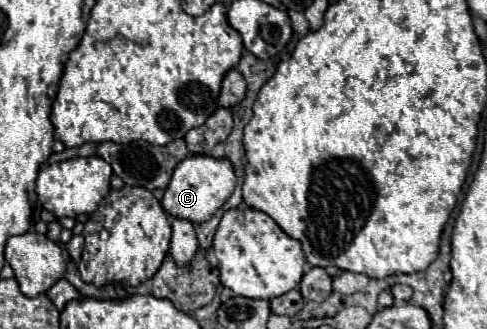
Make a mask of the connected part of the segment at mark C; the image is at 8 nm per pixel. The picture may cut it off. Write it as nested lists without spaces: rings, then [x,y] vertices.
[[[192,155],[180,161],[172,173],[172,179],[164,191],[162,207],[176,219],[186,219],[194,225],[208,221],[232,195],[236,185],[234,169],[228,159],[212,159],[206,155]]]

